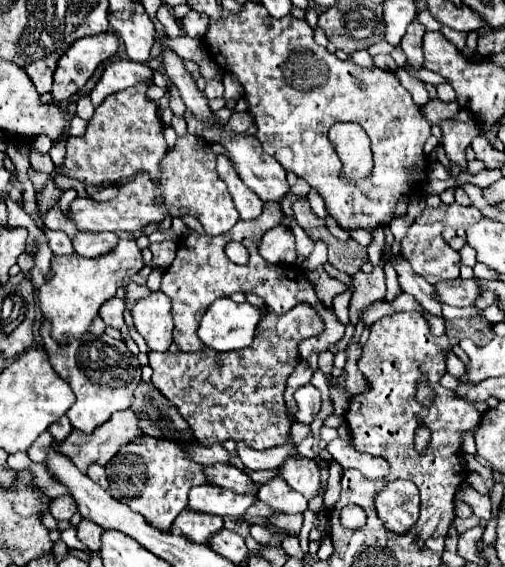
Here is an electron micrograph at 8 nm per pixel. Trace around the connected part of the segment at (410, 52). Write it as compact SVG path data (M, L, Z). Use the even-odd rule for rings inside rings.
M413 21L405 33L405 37L401 39L401 49L407 57L407 65L409 69L421 69L423 67L423 51L421 51L421 39L425 35L425 29Z

